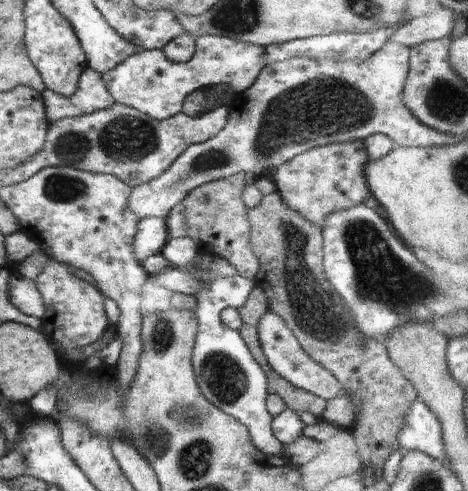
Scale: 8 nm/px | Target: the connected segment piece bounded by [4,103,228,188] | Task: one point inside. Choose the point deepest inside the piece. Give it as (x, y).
(121, 141)

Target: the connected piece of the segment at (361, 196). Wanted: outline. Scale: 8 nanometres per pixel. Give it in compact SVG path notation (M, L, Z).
M360 140L318 146L298 154L275 170L276 191L288 208L304 216L310 224L322 227L330 212L358 206L371 196L365 177L369 161L366 146Z

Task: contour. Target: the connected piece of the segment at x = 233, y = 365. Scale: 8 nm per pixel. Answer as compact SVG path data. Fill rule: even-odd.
M190 237L169 238L163 246L162 255L170 260L172 267L188 274L198 276L206 288L200 290L195 296L199 305L195 314L198 320L198 334L192 348L192 366L200 394L222 412L240 420L247 428L254 446L264 454L283 457L283 444L276 440L272 432L271 422L273 417L268 412L265 402L269 394L267 376L260 365L252 358L246 342L239 331L226 328L221 321L221 312L226 307L239 308L246 304L250 292L256 287L255 278L248 280L240 275L234 278L218 278L208 272L202 272L194 266L194 260L199 254L197 245Z

